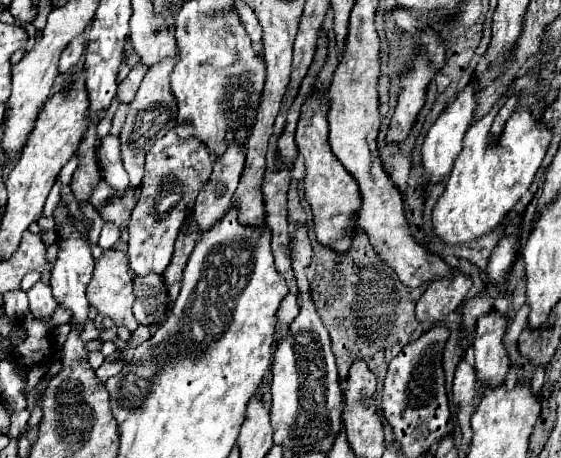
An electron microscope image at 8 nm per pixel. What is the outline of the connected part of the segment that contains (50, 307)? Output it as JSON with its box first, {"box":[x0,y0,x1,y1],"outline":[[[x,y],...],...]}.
{"box":[28,281,58,325],"outline":[[[38,281],[30,291],[28,291],[28,299],[30,299],[30,313],[44,321],[46,325],[52,321],[52,313],[54,309],[58,307],[56,299],[52,297],[52,291],[50,291],[50,285]]]}

